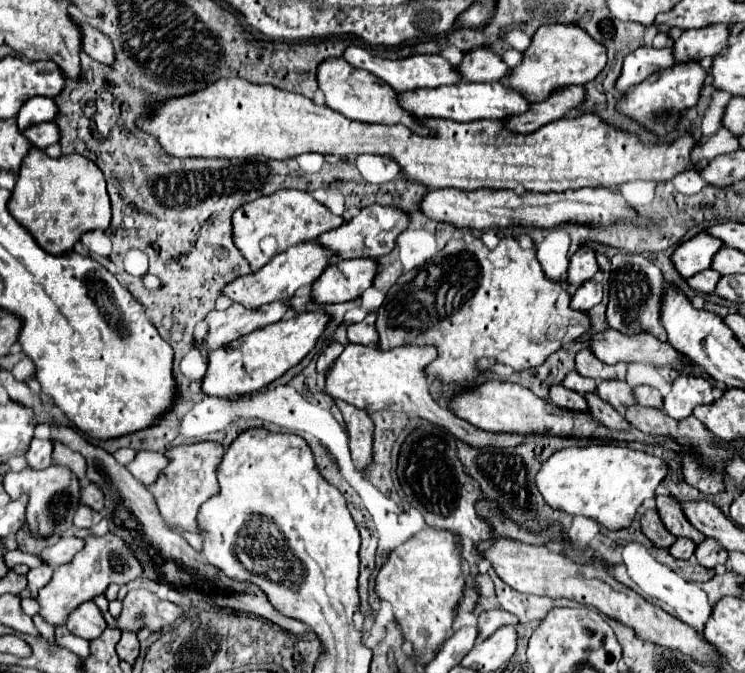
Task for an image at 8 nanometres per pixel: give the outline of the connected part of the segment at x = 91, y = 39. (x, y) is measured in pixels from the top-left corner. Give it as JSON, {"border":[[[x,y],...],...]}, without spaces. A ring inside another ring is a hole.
{"border":[[[80,23],[80,25],[82,25],[82,49],[92,59],[96,59],[104,65],[112,65],[116,61],[116,57],[114,57],[114,49],[112,49],[110,39],[86,23]]]}

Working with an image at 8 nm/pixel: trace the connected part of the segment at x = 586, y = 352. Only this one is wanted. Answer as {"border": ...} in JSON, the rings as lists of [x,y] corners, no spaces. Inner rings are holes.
{"border":[[[582,349],[576,355],[576,371],[586,377],[592,377],[596,381],[602,381],[602,379],[620,379],[622,381],[622,379],[626,379],[626,369],[628,369],[626,363],[606,365],[602,361],[598,361],[598,357],[594,357],[594,353],[590,353],[590,349]]]}

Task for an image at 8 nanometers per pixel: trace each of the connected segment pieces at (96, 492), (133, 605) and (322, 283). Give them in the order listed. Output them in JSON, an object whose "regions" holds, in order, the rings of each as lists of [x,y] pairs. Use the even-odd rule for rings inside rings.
{"regions":[[[[88,485],[82,489],[82,501],[84,505],[92,507],[94,511],[102,511],[104,509],[104,497],[102,497],[102,491],[98,489],[98,485]]],[[[134,589],[128,591],[126,599],[122,601],[122,613],[118,617],[112,617],[110,613],[106,613],[104,617],[108,627],[118,631],[138,633],[142,627],[148,627],[152,633],[156,633],[172,625],[182,615],[184,615],[182,607],[158,599],[154,593],[146,589]]],[[[344,259],[332,261],[312,285],[312,301],[316,305],[344,303],[358,299],[376,275],[374,259]]]]}

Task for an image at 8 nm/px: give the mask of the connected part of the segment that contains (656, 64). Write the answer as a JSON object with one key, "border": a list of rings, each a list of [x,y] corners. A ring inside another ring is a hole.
{"border":[[[638,47],[636,51],[632,51],[630,55],[624,57],[624,65],[622,65],[622,73],[616,81],[618,91],[624,93],[630,87],[638,85],[640,81],[644,81],[648,75],[672,67],[674,65],[674,57],[672,57],[672,49],[654,49],[654,47]]]}

